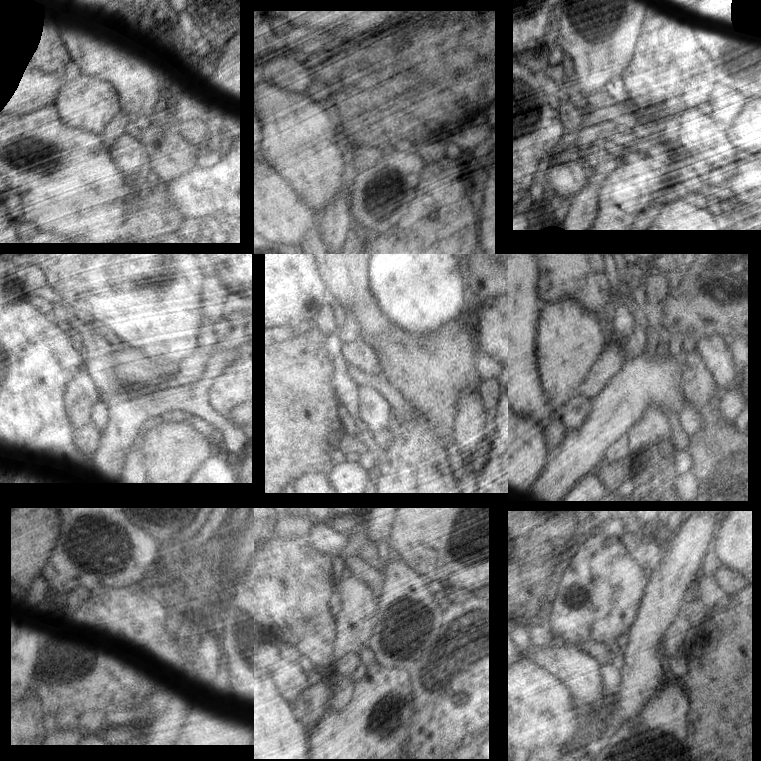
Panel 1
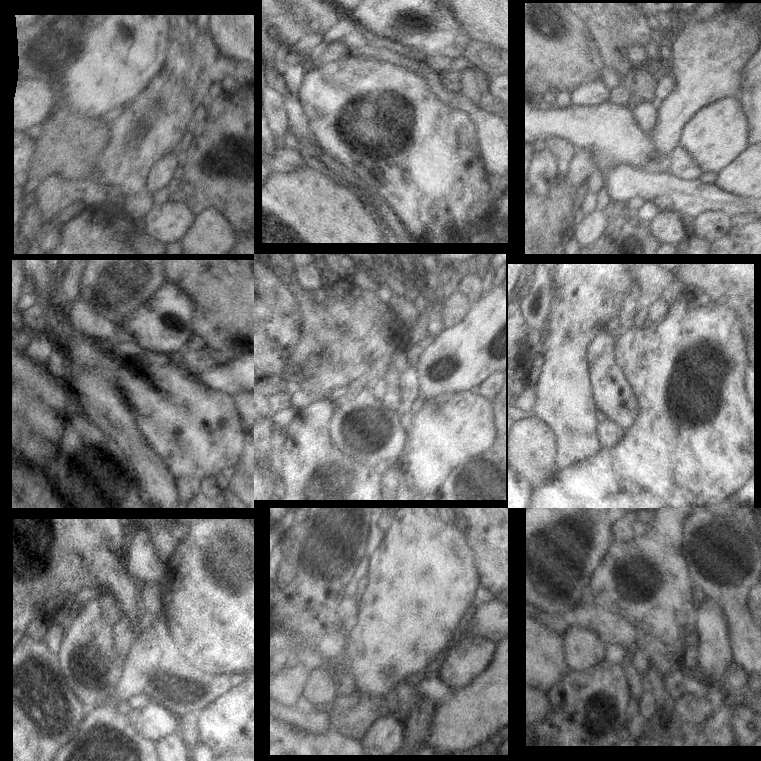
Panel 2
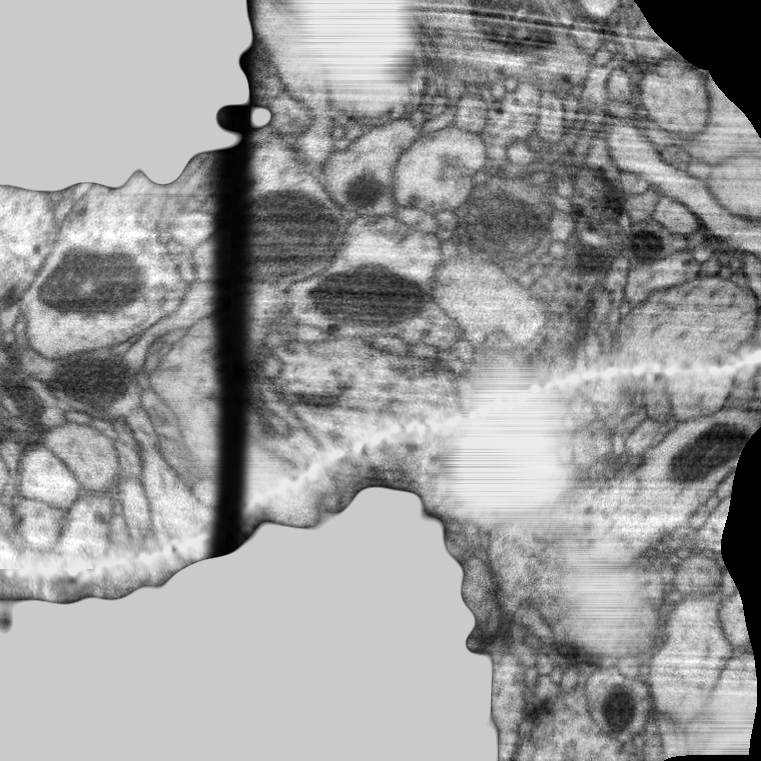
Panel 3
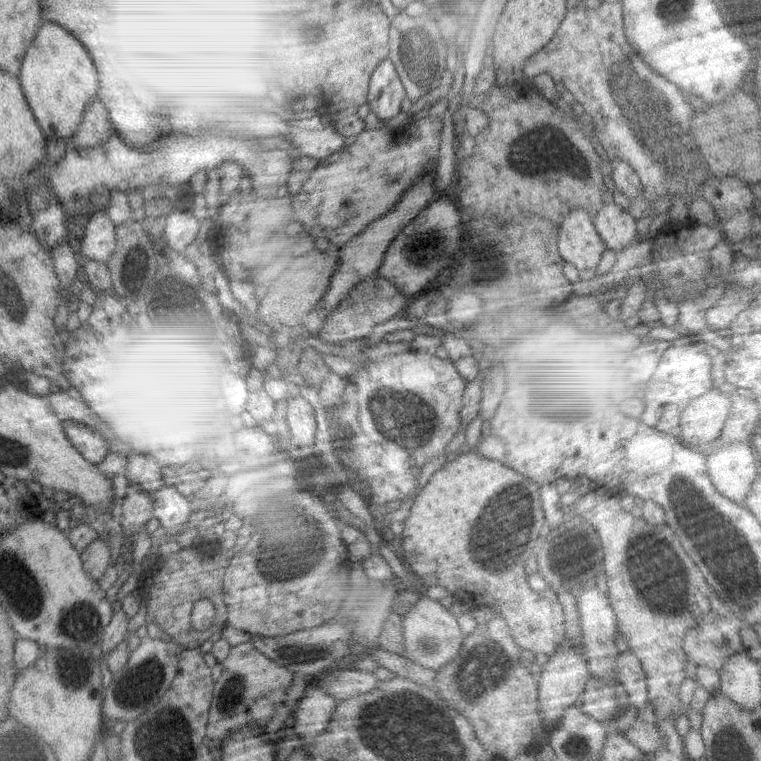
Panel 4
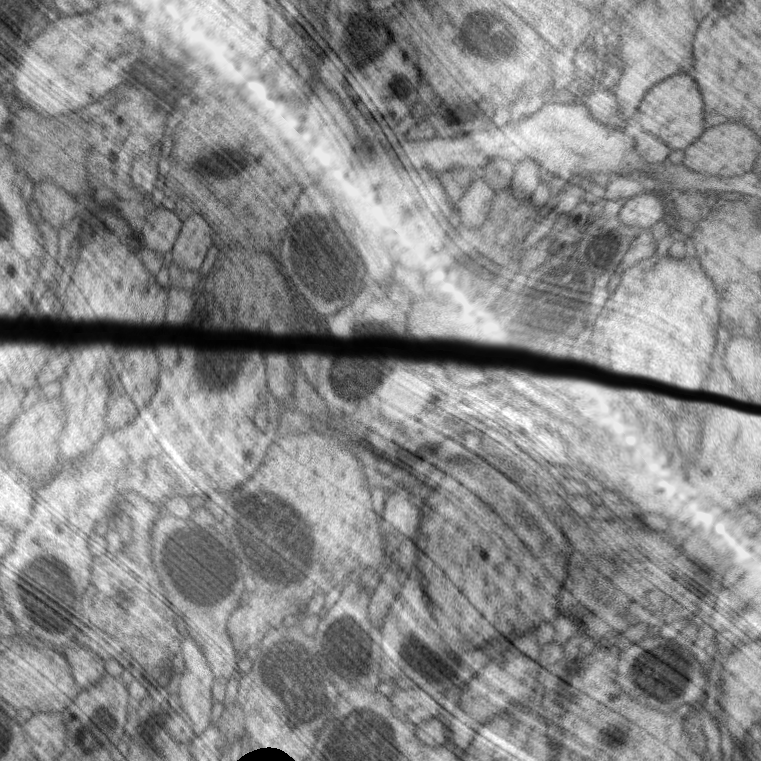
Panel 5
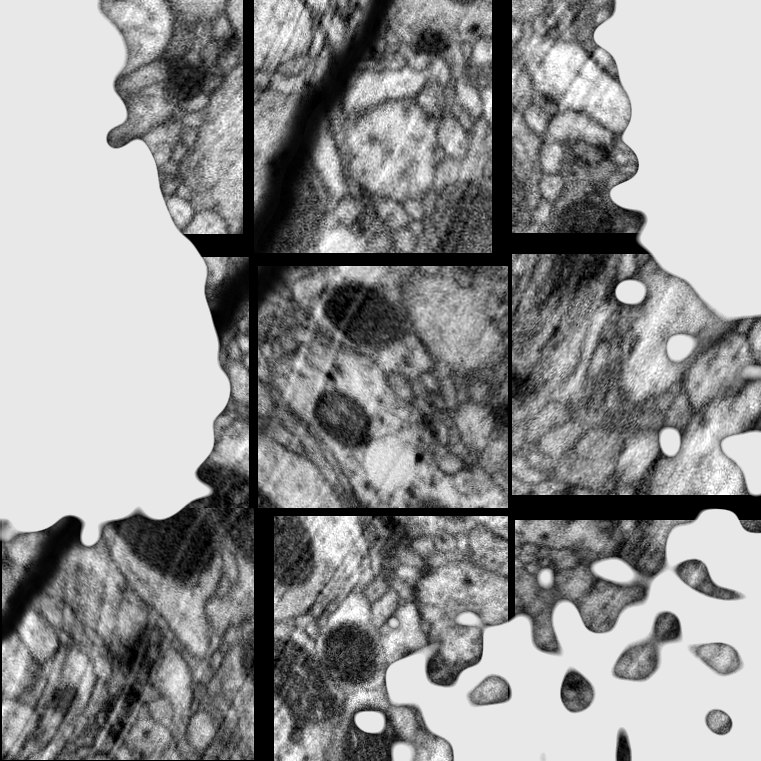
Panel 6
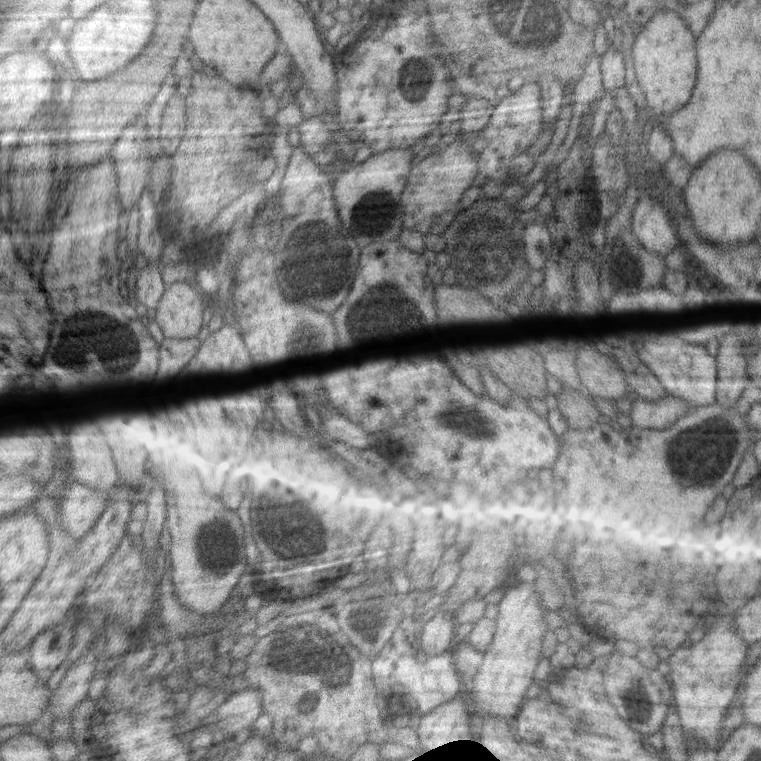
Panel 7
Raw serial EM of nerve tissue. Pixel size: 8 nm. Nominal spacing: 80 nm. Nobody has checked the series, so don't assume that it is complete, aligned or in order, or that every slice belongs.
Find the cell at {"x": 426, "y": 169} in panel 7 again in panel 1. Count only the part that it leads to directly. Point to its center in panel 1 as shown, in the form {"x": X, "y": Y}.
{"x": 534, "y": 710}

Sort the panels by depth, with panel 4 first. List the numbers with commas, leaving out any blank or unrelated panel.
4, 2, 5, 6, 1, 3, 7

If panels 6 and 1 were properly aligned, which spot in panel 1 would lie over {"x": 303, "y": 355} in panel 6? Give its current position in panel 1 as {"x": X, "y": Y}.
{"x": 164, "y": 615}

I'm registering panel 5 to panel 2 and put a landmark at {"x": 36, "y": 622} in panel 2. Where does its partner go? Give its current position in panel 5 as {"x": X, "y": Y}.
{"x": 289, "y": 613}

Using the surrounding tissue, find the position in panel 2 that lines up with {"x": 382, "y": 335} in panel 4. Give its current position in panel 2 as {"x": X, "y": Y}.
{"x": 381, "y": 42}

